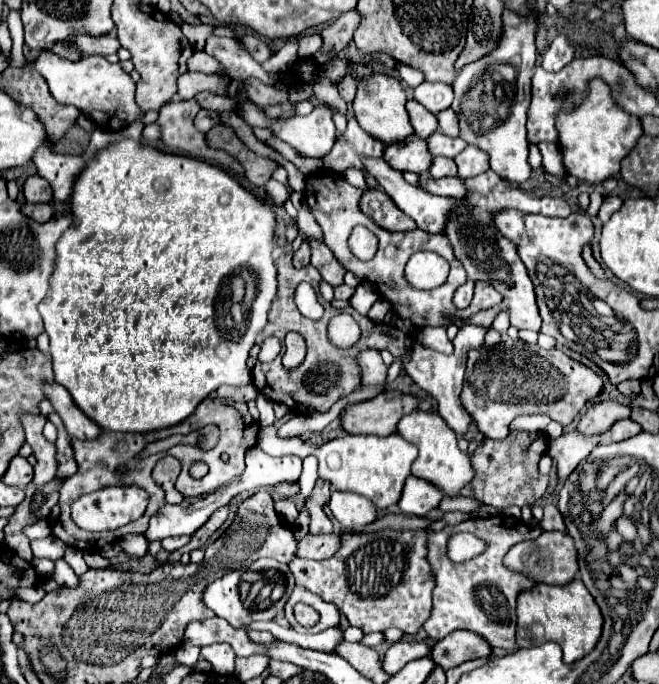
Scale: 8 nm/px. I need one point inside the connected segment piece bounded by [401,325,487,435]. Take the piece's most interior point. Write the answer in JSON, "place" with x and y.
{"place":[440,375]}

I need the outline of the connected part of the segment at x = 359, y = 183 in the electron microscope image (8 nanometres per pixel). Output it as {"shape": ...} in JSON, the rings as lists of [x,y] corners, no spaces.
{"shape":[[[349,168],[342,173],[342,176],[348,183],[362,189],[363,192],[369,189],[365,182],[364,172],[362,170]]]}

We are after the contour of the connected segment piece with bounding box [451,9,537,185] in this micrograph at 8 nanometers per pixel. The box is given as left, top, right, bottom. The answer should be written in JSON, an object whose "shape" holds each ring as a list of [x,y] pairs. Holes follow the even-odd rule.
{"shape":[[[503,9],[503,35],[499,41],[497,51],[491,55],[465,65],[457,79],[453,81],[455,99],[451,109],[459,115],[459,137],[465,139],[469,145],[475,145],[489,153],[491,169],[507,179],[513,185],[521,185],[529,179],[531,167],[527,163],[527,137],[525,137],[525,123],[527,123],[527,109],[531,101],[531,77],[537,59],[535,47],[535,31],[537,25],[533,21],[525,21],[523,17],[515,15],[509,9]],[[489,77],[495,83],[493,97],[495,97],[495,111],[487,111],[485,103],[481,101],[483,95],[483,79]]]}

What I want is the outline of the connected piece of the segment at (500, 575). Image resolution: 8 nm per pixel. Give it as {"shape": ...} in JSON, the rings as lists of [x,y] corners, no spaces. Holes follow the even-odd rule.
{"shape":[[[495,515],[489,519],[467,519],[463,523],[457,525],[447,525],[437,533],[431,533],[427,537],[427,559],[429,565],[433,567],[433,581],[435,581],[435,589],[433,589],[433,611],[431,617],[425,621],[423,629],[427,633],[427,637],[431,637],[433,641],[441,641],[443,637],[447,637],[449,633],[457,631],[457,629],[467,629],[473,631],[481,637],[485,637],[493,647],[499,649],[507,649],[507,651],[517,651],[515,645],[515,601],[521,589],[529,589],[535,585],[535,581],[531,581],[529,577],[521,575],[521,573],[513,573],[509,569],[505,569],[503,565],[503,557],[509,551],[509,547],[513,547],[517,541],[529,541],[529,539],[537,539],[543,529],[541,527],[529,527],[523,521],[513,521],[513,525],[509,525],[511,519],[507,519],[505,515]],[[459,531],[469,531],[477,537],[481,537],[483,541],[487,541],[487,551],[489,555],[481,553],[479,557],[475,557],[469,563],[461,563],[461,565],[453,565],[447,555],[447,539]]]}

